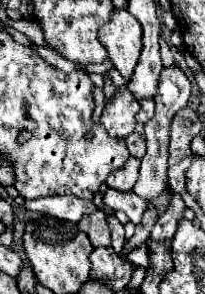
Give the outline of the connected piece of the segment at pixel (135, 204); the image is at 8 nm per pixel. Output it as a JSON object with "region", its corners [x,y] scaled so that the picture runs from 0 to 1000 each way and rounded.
{"region":[[[517,646],[507,694],[537,701],[546,714],[595,714],[644,762],[673,762],[693,748],[702,714],[722,707],[722,687],[693,680],[693,673],[673,673],[663,660],[644,660],[644,653],[576,660],[566,646]]]}

